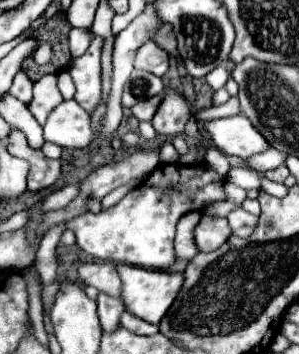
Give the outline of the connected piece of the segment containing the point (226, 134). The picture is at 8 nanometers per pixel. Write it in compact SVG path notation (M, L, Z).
M242 113L234 117L204 121L204 131L212 139L214 147L220 149L224 155L248 159L250 155L268 149L268 143Z

